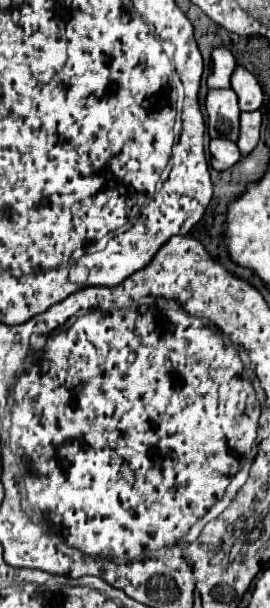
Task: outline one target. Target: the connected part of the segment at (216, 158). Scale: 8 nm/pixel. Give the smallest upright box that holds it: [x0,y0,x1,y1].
[209,139,241,171]

